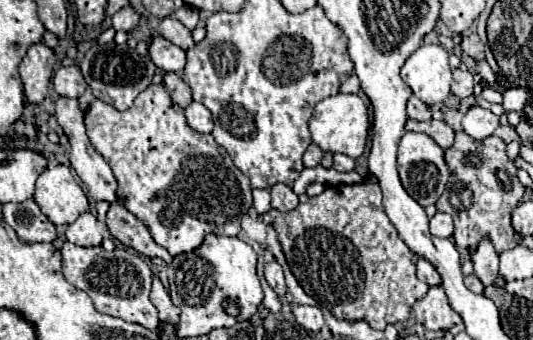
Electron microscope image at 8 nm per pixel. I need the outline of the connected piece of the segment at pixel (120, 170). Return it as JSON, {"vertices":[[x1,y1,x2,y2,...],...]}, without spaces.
{"vertices":[[148,85,126,111,118,111,114,105,94,99,86,111,86,133,92,147,114,171,118,181,118,201,148,227,152,239,166,247,170,255,194,251,208,233,228,237,238,235,240,221,252,207,250,181,238,167,234,167,226,149,220,147,212,135,200,135,188,127,184,109,170,99,164,85]]}

